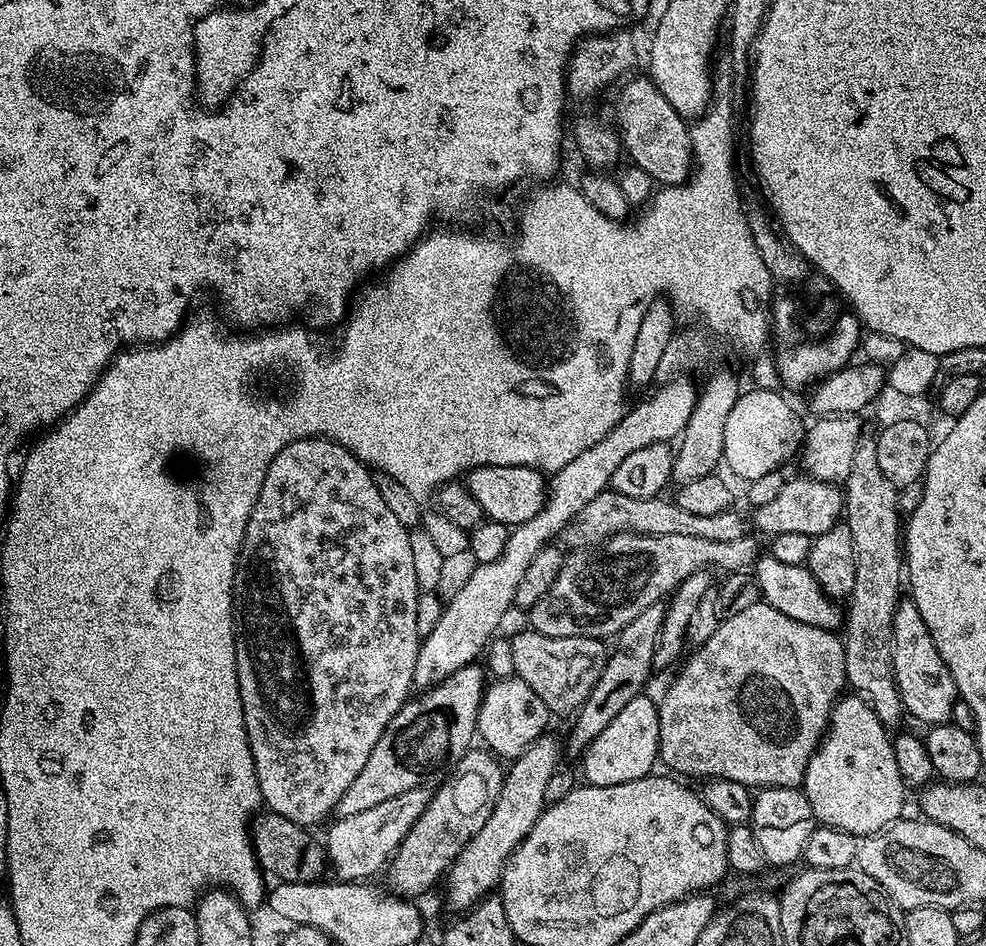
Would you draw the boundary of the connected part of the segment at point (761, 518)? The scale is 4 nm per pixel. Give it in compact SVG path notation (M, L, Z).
M807 474L785 479L782 491L766 506L758 506L751 513L750 524L757 533L765 532L768 538L778 534L806 534L818 537L826 534L835 524L841 523L844 511L844 493L837 485L814 480Z

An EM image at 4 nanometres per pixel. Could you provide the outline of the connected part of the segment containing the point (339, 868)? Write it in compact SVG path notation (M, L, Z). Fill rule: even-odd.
M421 786L414 790L406 790L406 794L398 794L398 798L373 806L371 810L362 810L358 814L338 818L324 840L325 851L332 870L336 870L339 881L364 882L376 871L383 869L391 861L396 847L406 838L406 834L418 822L422 810L428 804L429 789Z

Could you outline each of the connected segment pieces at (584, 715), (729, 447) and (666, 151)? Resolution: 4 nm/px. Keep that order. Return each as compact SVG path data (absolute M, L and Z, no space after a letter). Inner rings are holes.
M663 603L646 606L646 610L642 610L642 614L634 618L634 622L630 622L616 633L614 637L616 645L611 645L608 661L594 690L590 690L586 702L575 713L576 721L573 722L572 729L568 732L568 744L566 740L567 755L569 752L570 755L579 757L590 746L590 742L594 742L594 738L598 738L598 734L602 734L602 730L606 730L610 722L614 722L618 713L647 689L644 687L648 684L648 675L653 675L654 672L652 666L654 646L662 630L664 610Z
M757 387L743 391L738 402L731 407L726 418L723 438L725 465L731 472L747 482L779 471L795 453L799 453L806 435L806 426L793 406L775 390Z
M641 74L637 80L631 80L623 85L625 88L616 96L616 124L614 123L627 159L650 174L657 185L685 183L694 171L689 125L670 106L670 102L662 96L662 91L658 90L647 75Z

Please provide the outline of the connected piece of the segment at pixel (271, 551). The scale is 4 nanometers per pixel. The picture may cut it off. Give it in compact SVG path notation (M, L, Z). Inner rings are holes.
M305 438L294 440L270 462L258 502L246 522L240 558L236 561L236 577L232 587L234 627L236 630L236 673L238 690L242 698L242 714L248 735L248 745L254 758L260 796L271 811L282 814L305 826L313 826L335 813L339 799L358 778L370 750L382 738L382 730L394 718L399 708L410 699L414 685L414 662L418 662L421 638L417 631L417 607L422 589L414 574L413 555L410 552L409 529L394 518L390 506L378 492L376 477L369 465L346 451L331 438Z

